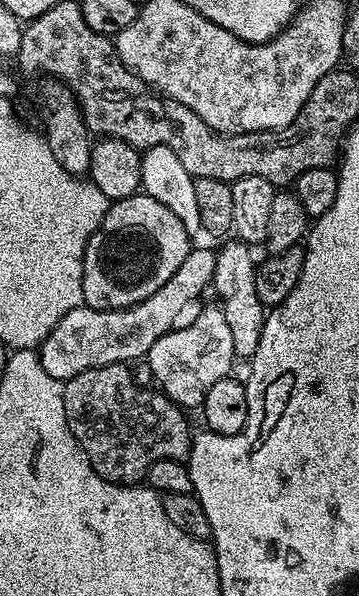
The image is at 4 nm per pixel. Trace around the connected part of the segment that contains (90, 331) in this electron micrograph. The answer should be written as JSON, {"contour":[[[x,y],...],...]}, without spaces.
{"contour":[[[193,247],[178,266],[178,271],[146,300],[120,310],[90,309],[82,304],[66,312],[66,316],[54,324],[50,336],[46,336],[46,340],[38,347],[42,368],[46,368],[50,376],[67,380],[90,368],[114,363],[123,365],[130,360],[136,362],[147,357],[150,348],[162,336],[190,326],[194,316],[191,303],[209,289],[215,264],[215,251],[212,248]]]}

